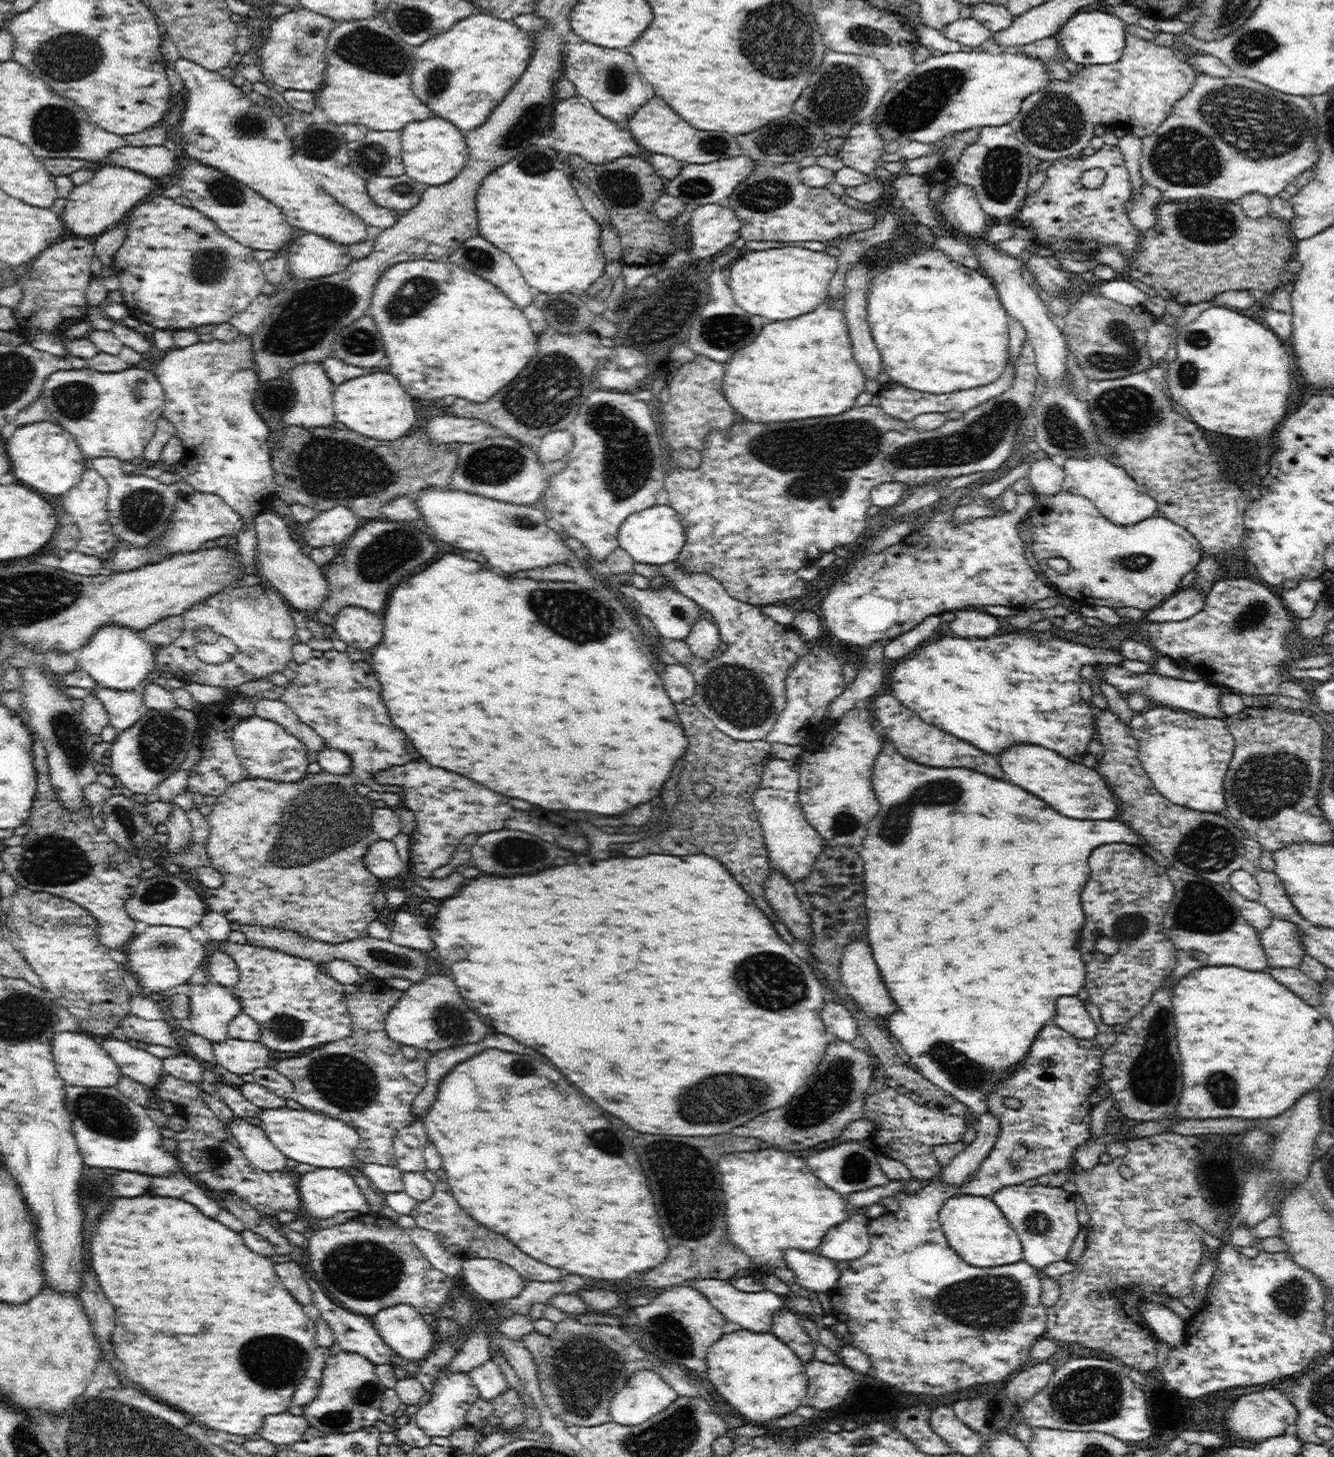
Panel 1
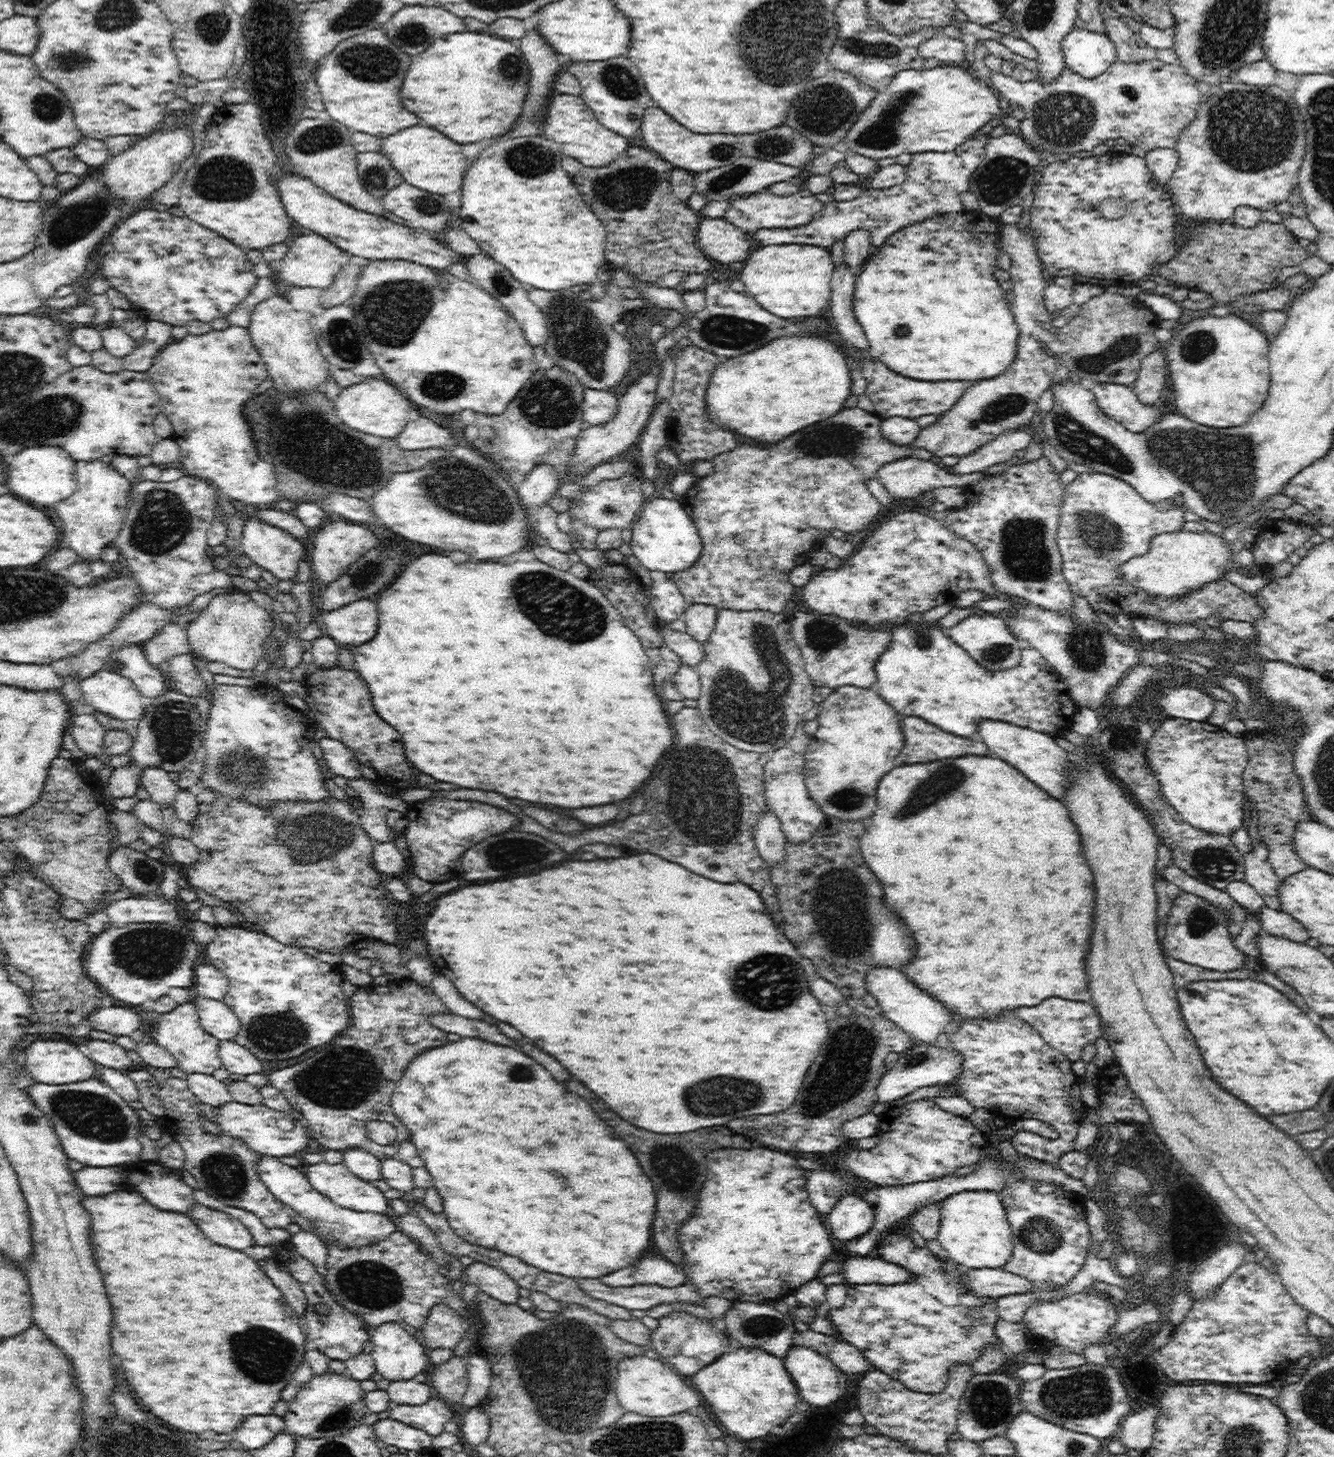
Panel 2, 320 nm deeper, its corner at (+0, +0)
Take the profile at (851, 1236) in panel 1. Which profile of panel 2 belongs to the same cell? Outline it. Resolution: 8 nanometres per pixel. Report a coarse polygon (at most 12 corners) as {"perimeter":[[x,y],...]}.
{"perimeter":[[850,1191],[828,1215],[840,1242],[868,1234],[874,1214],[866,1200]]}

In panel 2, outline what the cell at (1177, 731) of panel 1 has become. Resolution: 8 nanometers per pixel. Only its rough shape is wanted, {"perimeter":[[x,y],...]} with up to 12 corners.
{"perimeter":[[1169,717],[1144,755],[1186,823],[1242,828],[1243,738]]}

